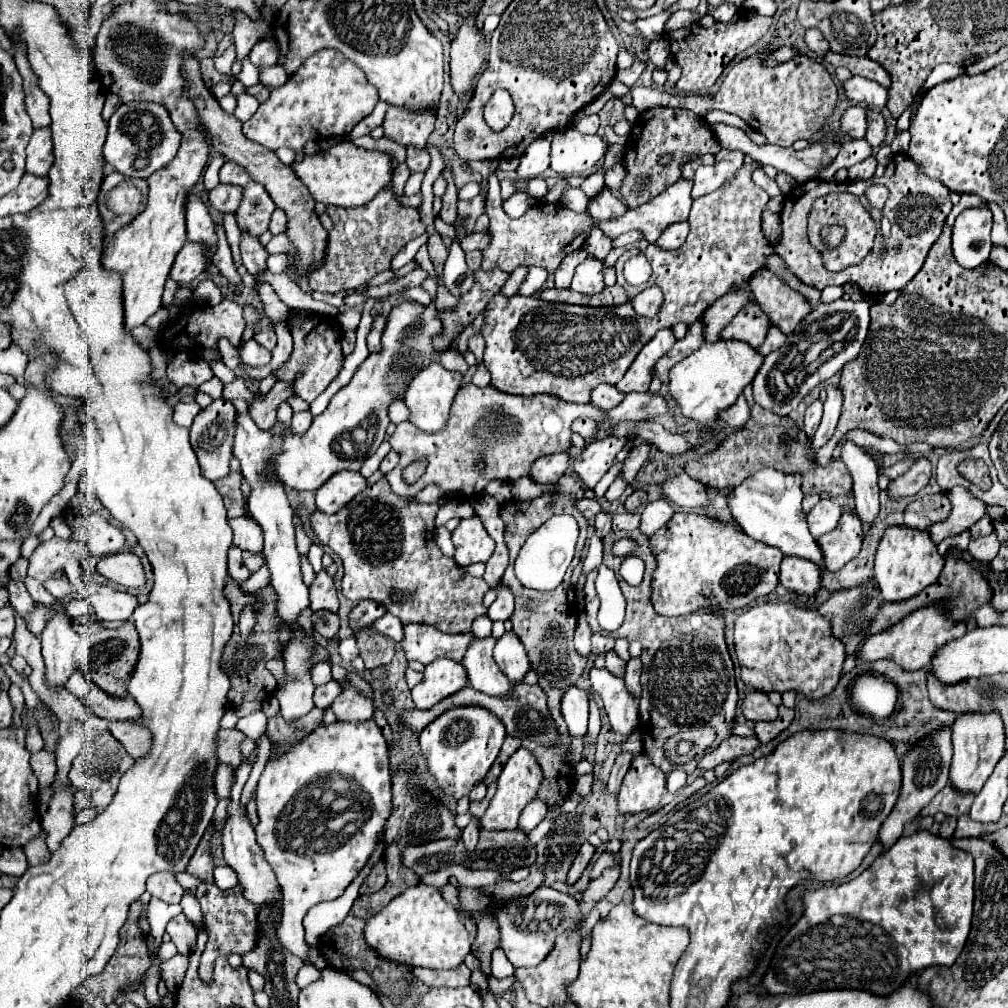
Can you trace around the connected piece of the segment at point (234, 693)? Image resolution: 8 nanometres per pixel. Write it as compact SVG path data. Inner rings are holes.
M259 608L257 624L255 624L253 632L247 638L241 636L239 624L235 620L233 634L231 634L229 642L225 644L225 650L223 650L223 656L221 656L221 668L231 680L231 688L227 692L227 700L229 700L231 706L237 706L237 704L241 704L245 700L263 702L263 700L267 700L267 698L271 698L275 694L277 680L265 668L265 662L271 660L277 654L277 650L289 642L289 632L285 630L285 626L281 626L281 632L273 632L273 626L275 626L273 618L275 616L271 612L261 612L261 608Z

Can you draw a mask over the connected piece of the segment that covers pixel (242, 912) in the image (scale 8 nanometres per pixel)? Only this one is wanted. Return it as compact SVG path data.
M201 884L197 888L195 898L201 904L203 916L205 916L205 930L209 934L207 948L201 956L201 979L207 984L212 982L213 964L217 956L229 956L229 954L245 954L255 948L259 940L259 924L257 924L257 910L253 904L249 904L241 896L241 888L229 888L219 890L215 884Z

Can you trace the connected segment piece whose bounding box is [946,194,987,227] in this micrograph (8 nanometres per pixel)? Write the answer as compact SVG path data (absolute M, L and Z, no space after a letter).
M962 194L960 201L953 206L951 212L949 213L946 223L950 227L953 226L956 217L966 208L977 208L977 207L987 207L987 203L983 201L979 196L974 194Z

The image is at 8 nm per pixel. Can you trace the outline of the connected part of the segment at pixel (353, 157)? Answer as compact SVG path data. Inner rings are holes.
M347 140L333 144L327 152L315 152L311 156L305 156L301 162L293 162L291 168L297 174L297 178L307 186L315 202L343 208L353 208L345 206L351 202L355 206L367 204L369 200L373 200L373 196L377 196L379 190L387 188L391 182L391 162L385 152L365 150Z

